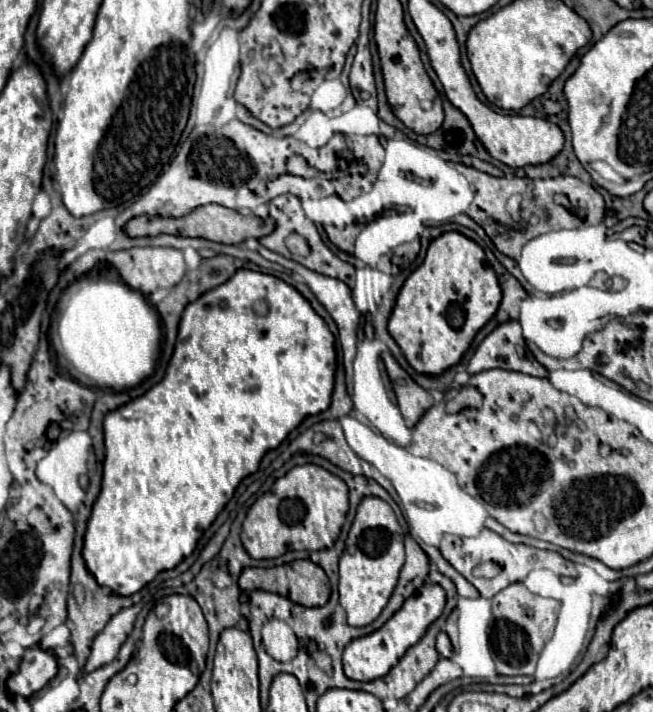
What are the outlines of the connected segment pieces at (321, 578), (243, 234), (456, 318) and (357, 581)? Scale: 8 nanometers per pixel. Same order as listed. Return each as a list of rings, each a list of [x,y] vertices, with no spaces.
[[[296,560],[292,564],[292,576],[288,576],[288,598],[302,606],[324,606],[328,602],[330,588],[324,570],[310,560]]]
[[[206,204],[202,208],[196,208],[194,212],[182,216],[182,218],[160,218],[160,216],[138,216],[124,224],[124,232],[132,238],[138,236],[158,236],[158,234],[172,234],[172,236],[184,236],[184,238],[206,238],[220,244],[240,244],[246,238],[262,238],[274,230],[274,222],[270,218],[262,220],[258,216],[240,216],[238,212],[224,208],[220,204]]]
[[[446,232],[430,242],[424,262],[400,288],[388,332],[416,372],[440,376],[460,362],[478,330],[498,310],[500,300],[498,276],[486,262],[484,250],[460,232]]]
[[[376,496],[364,498],[352,522],[344,554],[340,556],[340,606],[346,610],[350,626],[368,626],[378,618],[378,614],[384,610],[396,588],[402,564],[404,564],[404,536],[394,510],[382,498]]]

